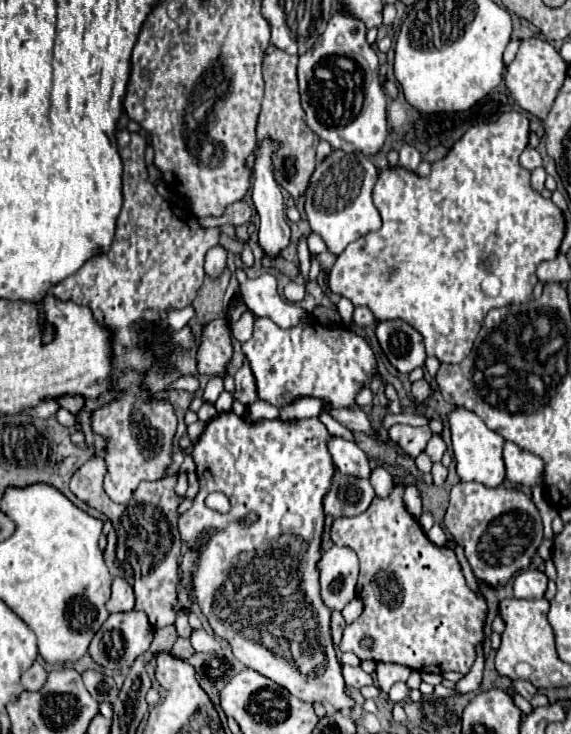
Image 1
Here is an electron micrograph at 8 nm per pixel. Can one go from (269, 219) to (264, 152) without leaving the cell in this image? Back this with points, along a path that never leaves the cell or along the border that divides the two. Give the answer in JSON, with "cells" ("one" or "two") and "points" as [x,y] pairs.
{"cells":"one","points":[[268,187]]}

